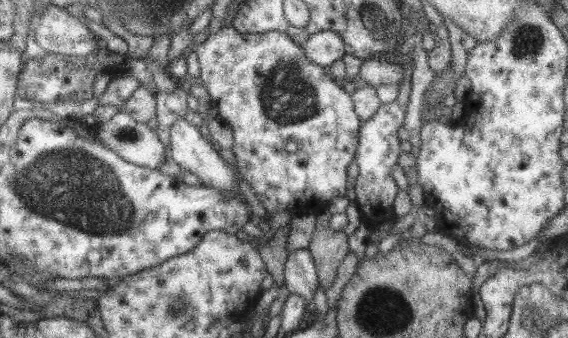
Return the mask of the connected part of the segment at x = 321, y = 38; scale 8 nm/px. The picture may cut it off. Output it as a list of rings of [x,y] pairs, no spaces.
[[[318,31],[310,35],[301,47],[312,63],[325,70],[345,53],[344,42],[332,31]]]

